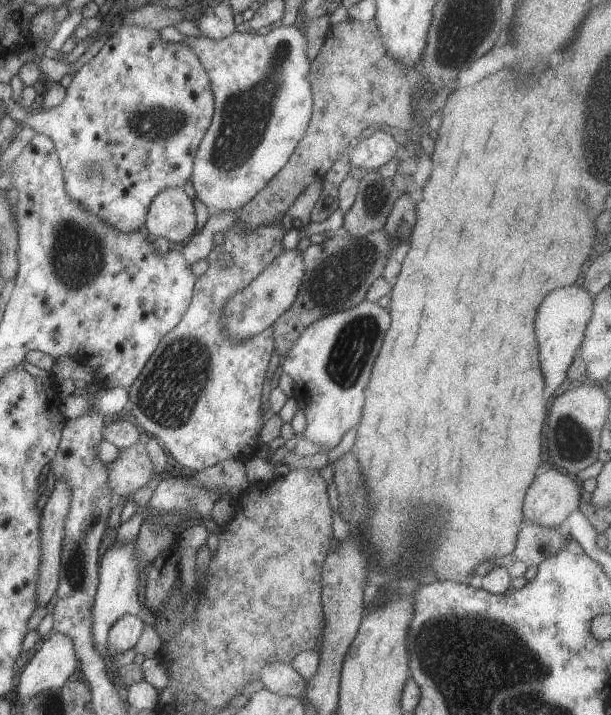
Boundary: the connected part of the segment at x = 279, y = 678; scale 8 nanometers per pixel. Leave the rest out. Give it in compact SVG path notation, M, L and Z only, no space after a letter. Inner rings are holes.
M272 663L261 672L261 681L270 692L283 697L303 699L307 681L300 676L288 663Z

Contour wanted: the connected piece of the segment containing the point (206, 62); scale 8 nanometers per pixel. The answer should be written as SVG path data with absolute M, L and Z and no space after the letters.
M278 24L273 26L273 29L267 33L239 33L235 30L230 36L218 40L206 37L186 36L184 37L184 40L181 40L180 44L192 50L198 57L198 60L202 63L202 66L206 69L211 80L215 100L215 111L210 126L208 127L202 142L199 144L197 153L194 157L190 178L192 184L190 192L204 202L209 210L236 211L237 208L242 208L258 193L262 192L262 190L268 186L270 179L274 178L274 175L277 175L279 171L283 169L283 166L286 166L286 163L290 160L291 154L295 152L299 140L306 134L306 129L309 127L309 122L313 115L313 94L308 78L310 68L310 61L306 55L308 39L306 39L304 33L300 31L299 25L283 26L282 24Z

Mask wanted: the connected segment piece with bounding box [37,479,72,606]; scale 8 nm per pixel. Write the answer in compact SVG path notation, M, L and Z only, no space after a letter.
M58 479L41 518L41 563L37 582L37 606L48 604L59 587L59 574L65 522L72 493L66 481Z

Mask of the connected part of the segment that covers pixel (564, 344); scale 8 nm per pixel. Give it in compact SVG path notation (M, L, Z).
M568 286L550 292L536 316L536 334L538 334L539 363L543 372L546 390L553 394L556 388L562 386L567 378L567 372L572 361L578 355L577 350L582 344L586 327L593 313L594 298L581 286Z

